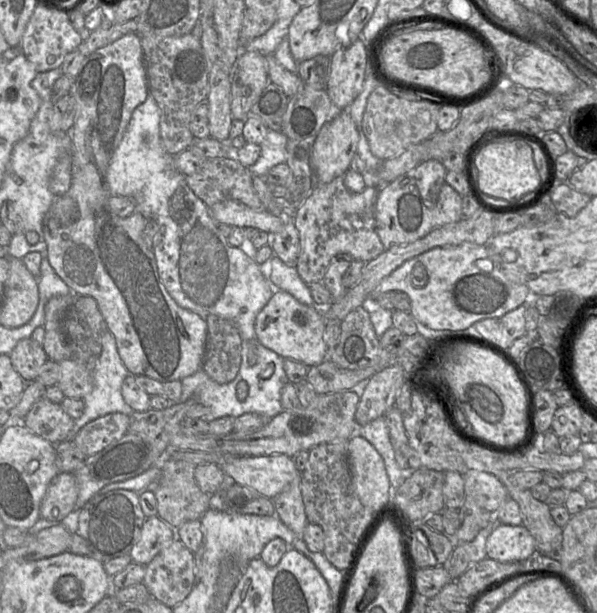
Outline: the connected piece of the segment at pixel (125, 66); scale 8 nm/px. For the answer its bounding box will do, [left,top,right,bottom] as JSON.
[43,32,207,382]

